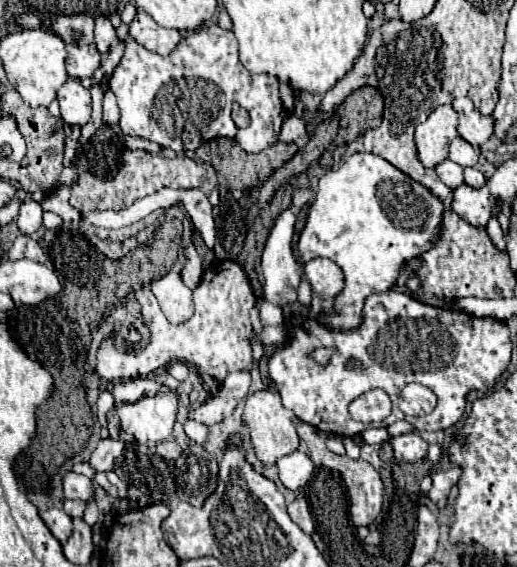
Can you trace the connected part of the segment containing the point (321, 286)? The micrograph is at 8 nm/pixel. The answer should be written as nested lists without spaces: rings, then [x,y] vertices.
[[[315,258],[307,262],[305,276],[313,286],[313,292],[323,300],[335,298],[345,286],[343,270],[333,260],[327,260],[327,258]]]

